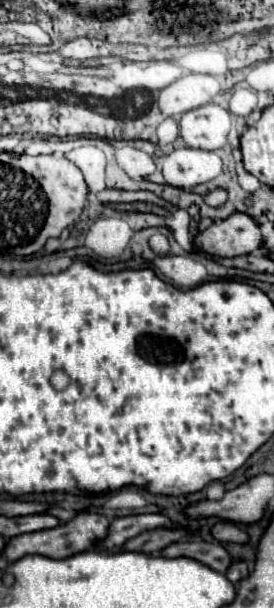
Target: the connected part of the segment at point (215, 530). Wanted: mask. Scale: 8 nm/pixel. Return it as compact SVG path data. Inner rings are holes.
M217 521L213 527L211 527L211 535L221 541L221 543L245 543L247 541L247 533L241 531L235 523L231 521Z

